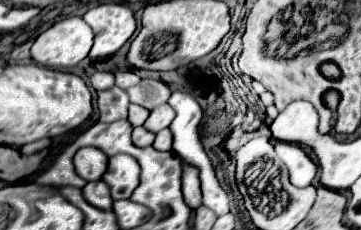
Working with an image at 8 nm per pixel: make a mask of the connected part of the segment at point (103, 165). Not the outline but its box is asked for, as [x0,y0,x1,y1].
[73,147,107,181]

